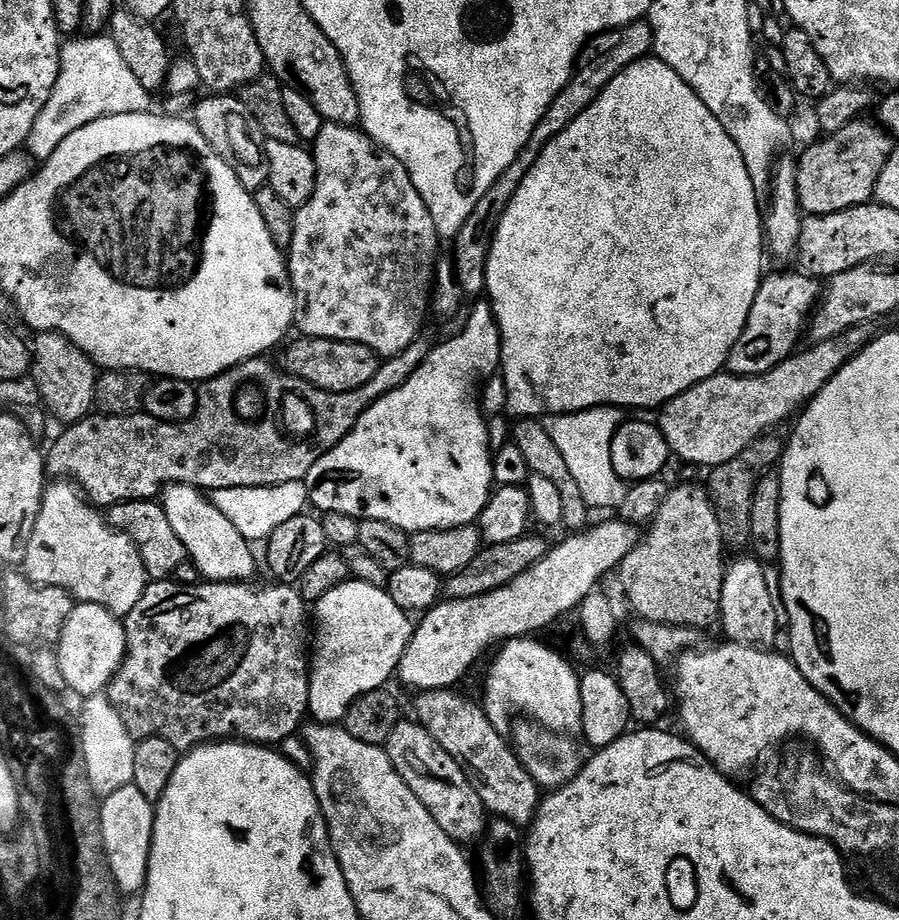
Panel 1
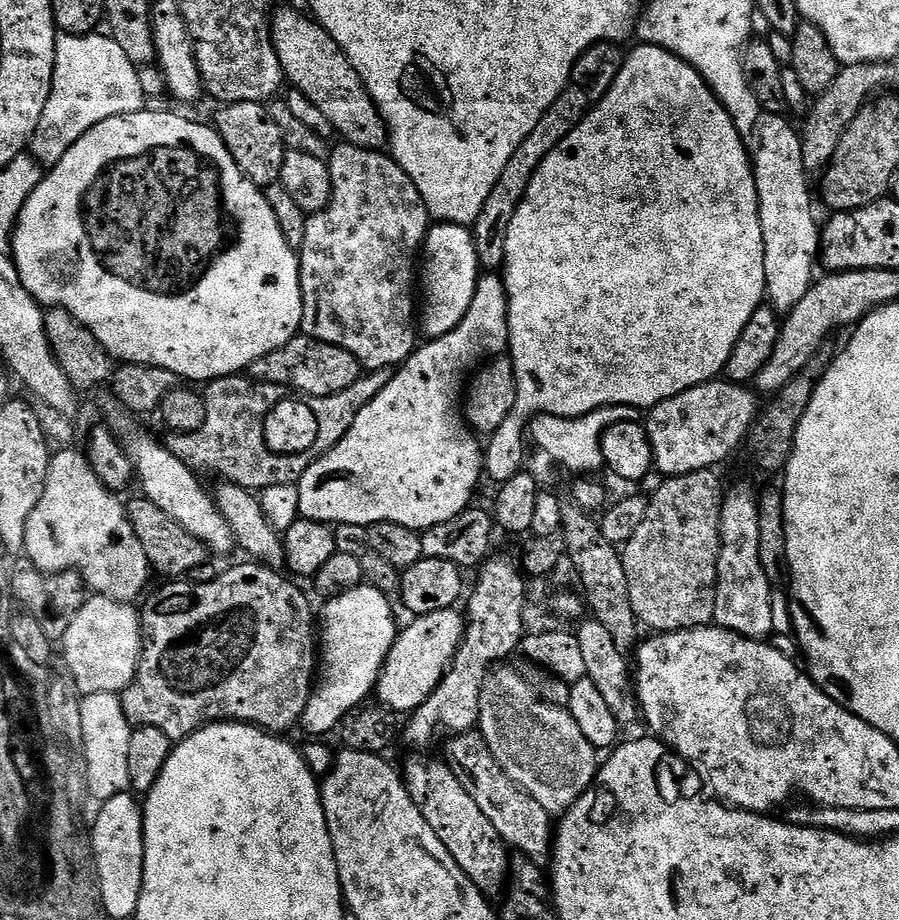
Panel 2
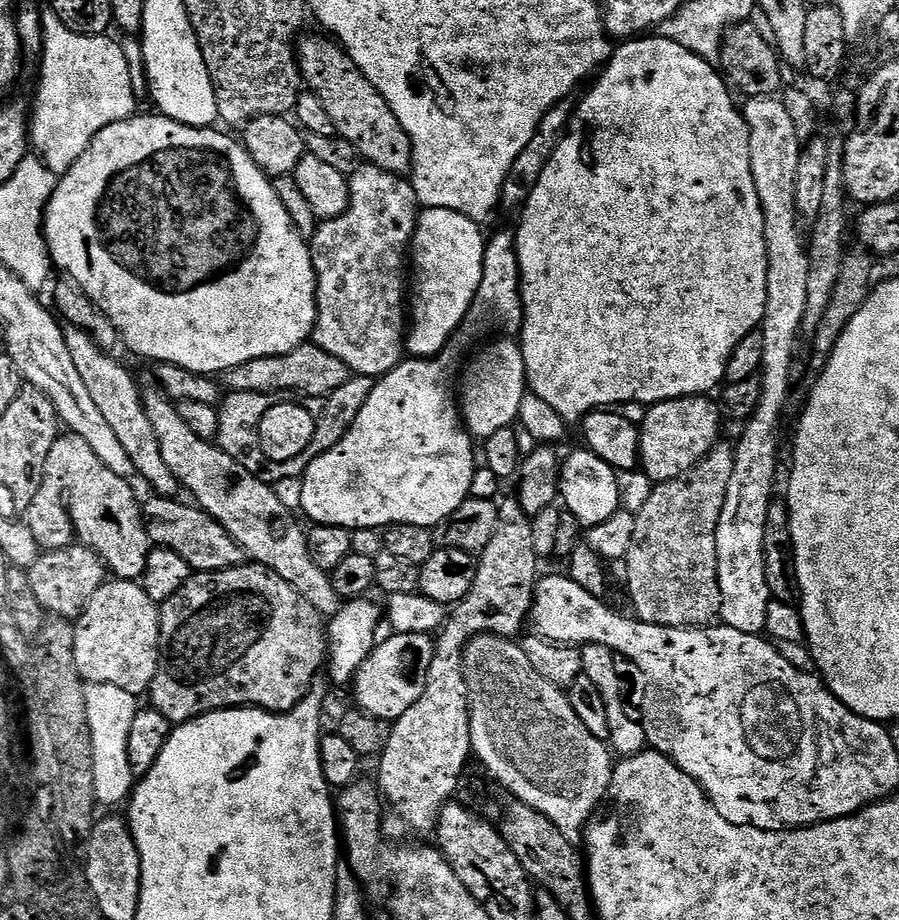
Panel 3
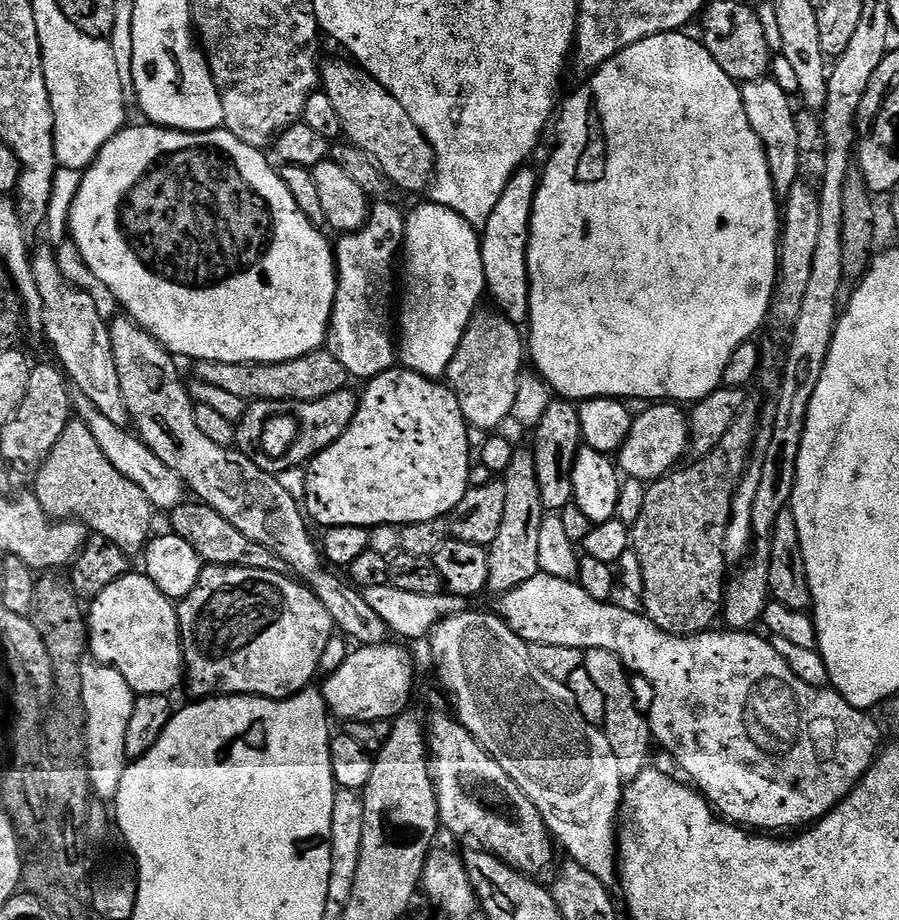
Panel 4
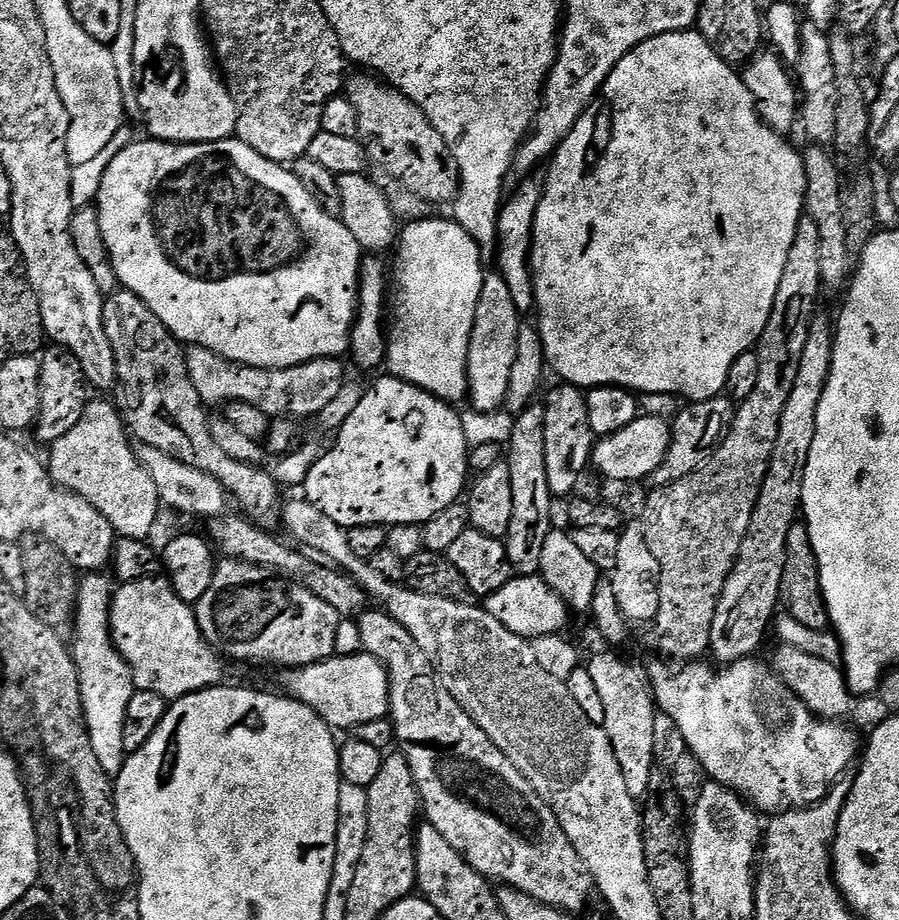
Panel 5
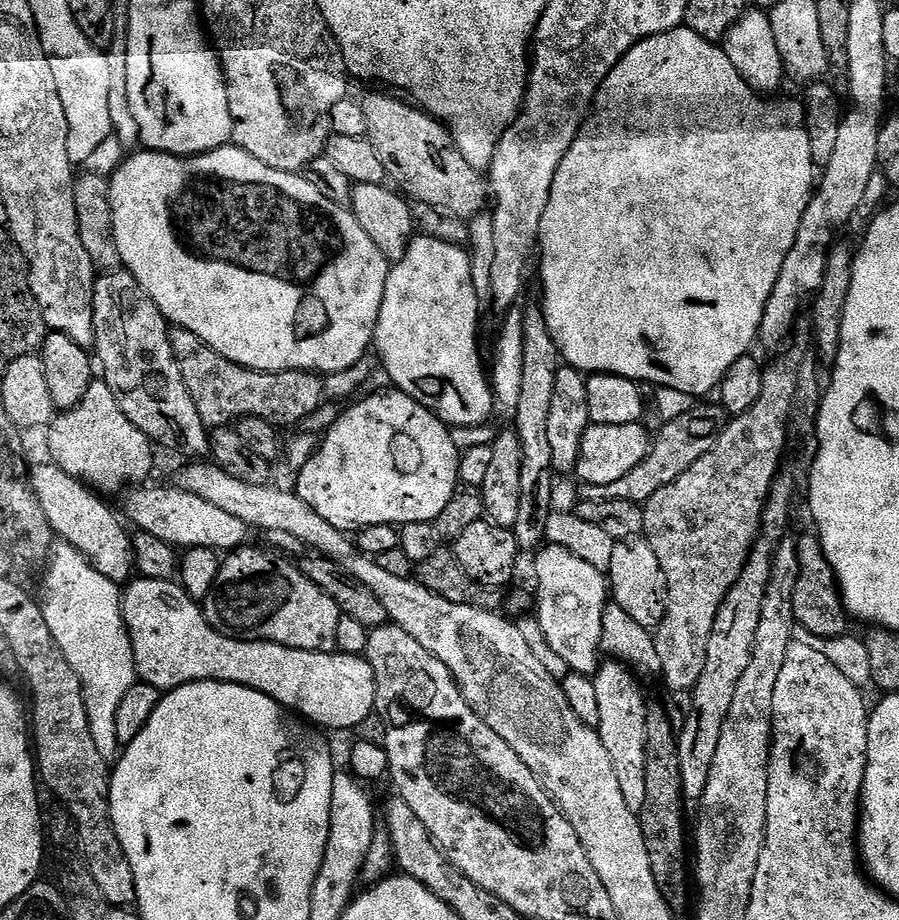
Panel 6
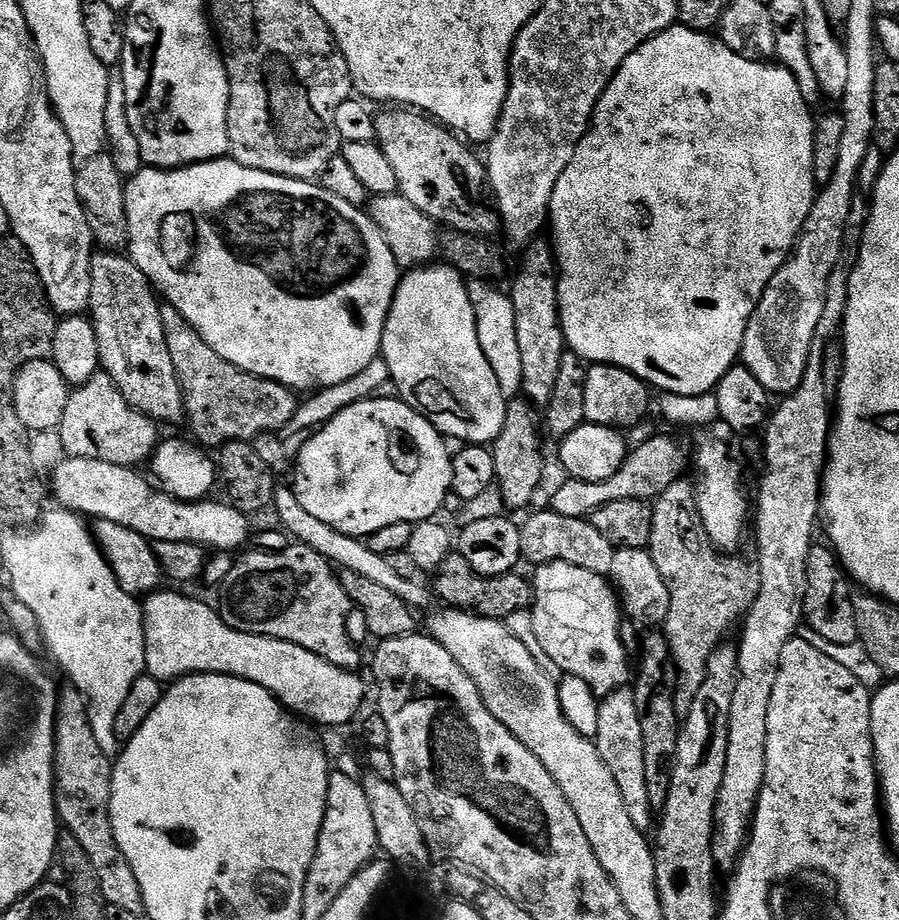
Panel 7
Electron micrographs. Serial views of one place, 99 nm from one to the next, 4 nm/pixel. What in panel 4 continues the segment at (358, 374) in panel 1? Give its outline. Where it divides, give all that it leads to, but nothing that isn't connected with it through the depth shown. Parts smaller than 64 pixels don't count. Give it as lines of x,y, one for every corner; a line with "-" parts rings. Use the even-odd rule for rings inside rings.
327,350
311,352
302,358
294,358
277,364
227,364
226,362
199,361
195,375
210,386
218,386
229,394
235,394
245,402
254,400
297,400
310,402
321,400
338,390
349,387
350,377
346,366

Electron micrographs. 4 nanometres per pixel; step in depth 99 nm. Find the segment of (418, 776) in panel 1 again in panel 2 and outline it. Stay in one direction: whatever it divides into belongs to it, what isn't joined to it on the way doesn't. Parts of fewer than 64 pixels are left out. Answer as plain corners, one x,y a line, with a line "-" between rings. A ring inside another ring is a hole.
412,754
402,767
405,784
408,785
410,798
422,810
422,818
430,822
434,834
442,838
442,846
454,854
454,862
462,866
462,870
478,886
483,896
499,897
508,883
508,861
510,849
504,839
494,830
490,818
482,814
482,809
474,803
474,798
466,794
466,786
458,782
456,769
443,759
435,760
428,754

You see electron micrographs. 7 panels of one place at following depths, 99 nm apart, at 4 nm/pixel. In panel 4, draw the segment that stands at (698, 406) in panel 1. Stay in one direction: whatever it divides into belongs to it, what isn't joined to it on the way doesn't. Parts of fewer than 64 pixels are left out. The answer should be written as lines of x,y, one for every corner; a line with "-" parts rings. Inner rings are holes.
656,402
646,413
633,419
629,434
618,451
618,468
625,477
628,475
632,480
644,480
643,482
660,480
683,461
680,459
684,452
686,456
690,448
689,413
680,408
683,407
676,402

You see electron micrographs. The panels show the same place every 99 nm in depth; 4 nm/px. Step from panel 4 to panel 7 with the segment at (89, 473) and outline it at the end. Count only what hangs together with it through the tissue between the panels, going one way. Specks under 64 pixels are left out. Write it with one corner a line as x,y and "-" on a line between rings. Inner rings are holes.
105,372
93,374
85,384
73,387
68,393
66,414
62,414
59,431
62,446
69,457
102,459
103,462
140,466
152,456
158,445
157,421
142,414
114,386

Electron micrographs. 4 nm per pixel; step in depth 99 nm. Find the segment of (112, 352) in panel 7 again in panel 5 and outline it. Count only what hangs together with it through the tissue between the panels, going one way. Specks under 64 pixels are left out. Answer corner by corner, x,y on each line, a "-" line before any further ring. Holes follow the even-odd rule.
117,290
105,299
104,329
114,350
114,400
125,429
146,447
161,452
164,455
161,457
180,460
210,474
231,499
233,496
240,503
239,511
252,524
274,529
280,520
281,485
276,483
271,471
230,458
212,440
208,432
209,417
200,413
200,395
190,382
186,356
176,338
160,325
155,314
133,292
123,290

